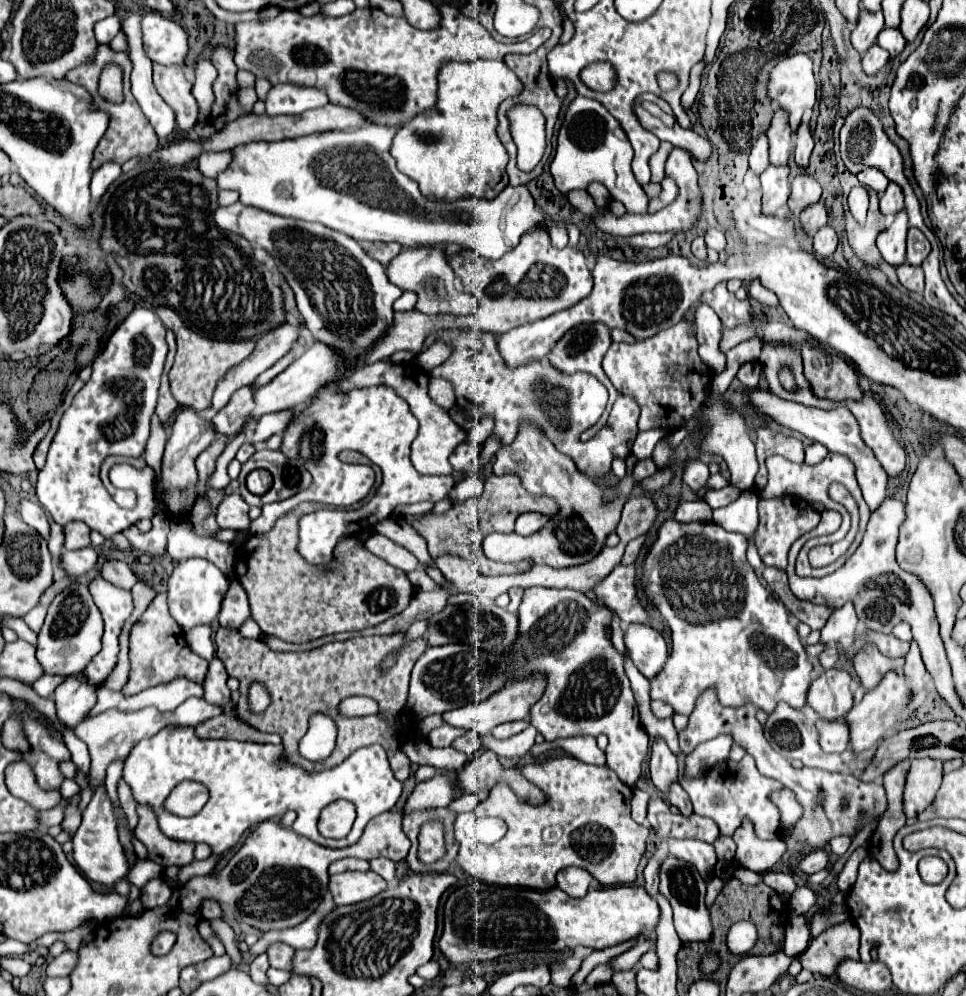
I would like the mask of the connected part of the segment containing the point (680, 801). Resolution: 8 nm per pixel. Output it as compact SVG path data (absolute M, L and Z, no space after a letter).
M678 782L672 784L672 788L668 792L668 802L674 804L682 816L692 816L692 804L688 800L688 794L678 786Z

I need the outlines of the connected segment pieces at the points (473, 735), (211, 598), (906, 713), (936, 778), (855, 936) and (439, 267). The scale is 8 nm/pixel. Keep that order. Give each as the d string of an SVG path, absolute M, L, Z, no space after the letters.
M534 672L530 678L508 682L502 690L498 690L494 696L490 696L484 702L472 702L468 706L462 706L462 708L444 712L442 716L444 716L444 722L446 724L452 724L452 726L458 726L458 728L466 728L468 730L468 734L464 738L456 738L454 740L452 748L466 753L469 758L473 758L474 754L481 748L480 736L484 736L488 730L492 730L498 724L528 718L530 716L530 708L542 698L544 690L546 690L546 674Z
M200 558L182 560L178 562L178 566L174 568L168 580L170 614L184 630L194 628L198 624L210 624L220 612L224 590L228 590L228 578L214 564L208 564L206 560L200 560Z
M888 672L880 684L872 690L868 690L862 698L860 704L856 704L848 714L846 720L850 724L850 746L854 752L862 754L868 752L878 740L880 736L888 734L888 730L892 730L896 724L904 724L906 720L910 720L914 716L914 708L912 708L912 692L908 688L906 676L902 672Z
M912 760L904 790L904 812L908 818L916 818L934 802L942 776L944 772L940 760Z
M846 920L812 938L806 952L800 954L800 962L806 970L832 978L842 960L860 960L859 941L860 930L852 920Z
M418 246L402 250L386 268L388 280L402 290L418 292L416 310L424 314L472 314L476 310L476 298L466 296L454 288L454 270L446 264L446 250L442 246Z

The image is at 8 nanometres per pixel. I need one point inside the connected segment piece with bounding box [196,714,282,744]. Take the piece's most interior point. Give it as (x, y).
(222, 726)

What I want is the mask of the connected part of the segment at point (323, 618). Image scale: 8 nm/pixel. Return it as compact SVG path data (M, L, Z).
M284 516L270 532L246 538L236 552L234 572L248 594L252 618L264 636L302 644L326 634L376 626L410 604L412 584L406 574L368 552L358 536L341 539L332 562L314 566L300 556L294 526L290 516Z

